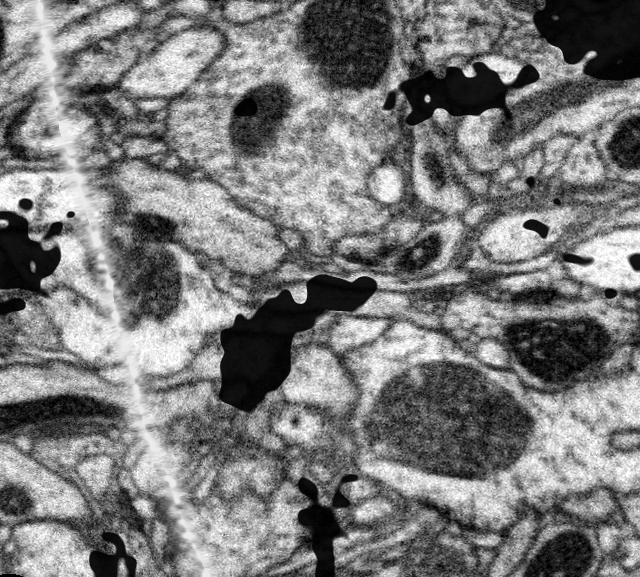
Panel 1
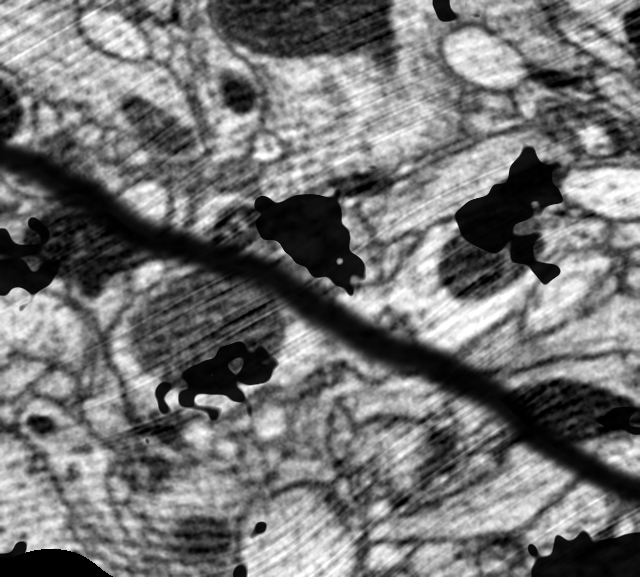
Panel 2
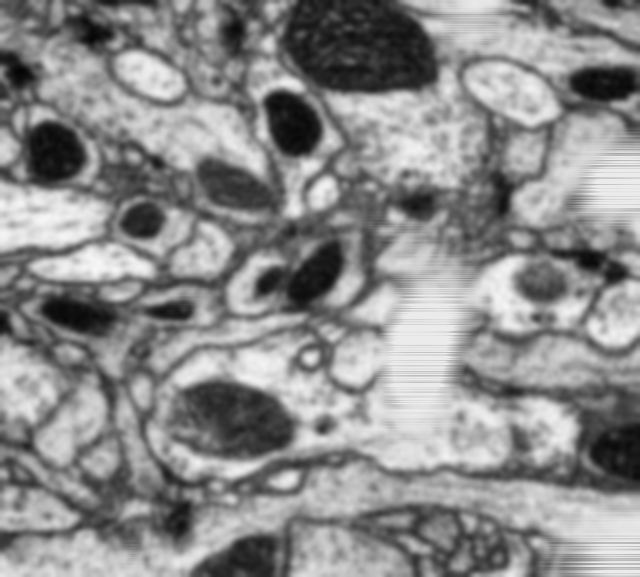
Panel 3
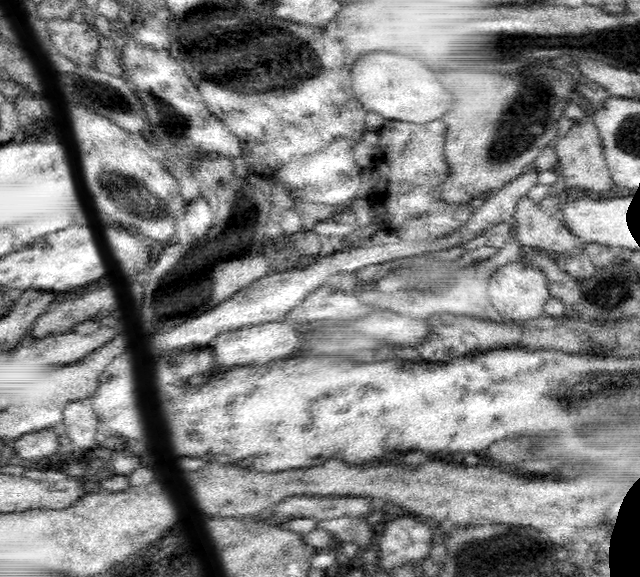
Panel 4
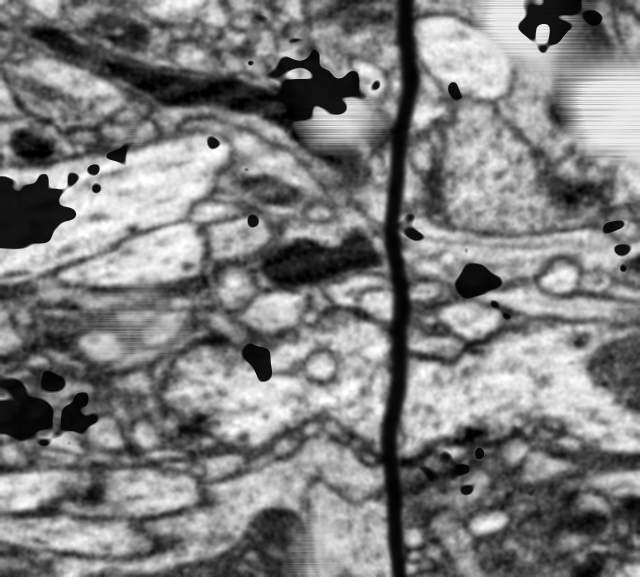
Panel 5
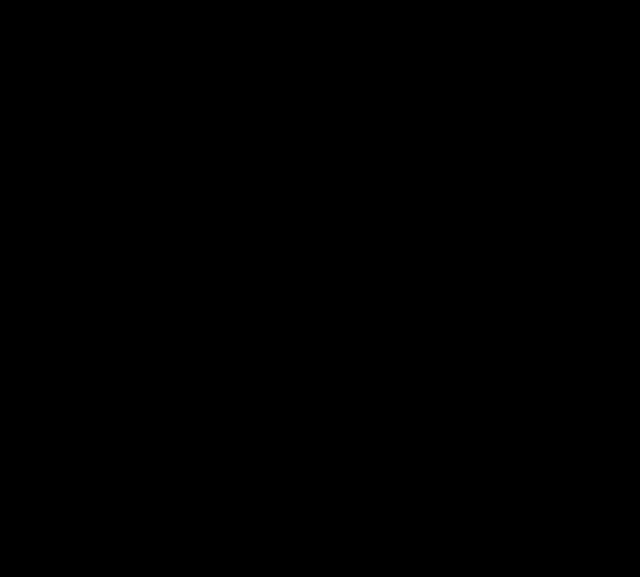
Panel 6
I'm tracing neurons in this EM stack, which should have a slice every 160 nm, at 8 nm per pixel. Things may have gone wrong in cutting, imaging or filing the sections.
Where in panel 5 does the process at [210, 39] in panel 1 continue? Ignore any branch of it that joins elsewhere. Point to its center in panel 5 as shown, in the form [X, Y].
[469, 61]

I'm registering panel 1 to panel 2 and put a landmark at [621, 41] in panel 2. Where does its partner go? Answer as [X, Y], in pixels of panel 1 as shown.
[8, 35]

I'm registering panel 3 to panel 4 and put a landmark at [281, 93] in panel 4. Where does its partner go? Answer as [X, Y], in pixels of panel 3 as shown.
[397, 83]

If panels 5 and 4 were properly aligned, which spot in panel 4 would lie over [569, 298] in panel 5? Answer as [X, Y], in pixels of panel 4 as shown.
[526, 316]

